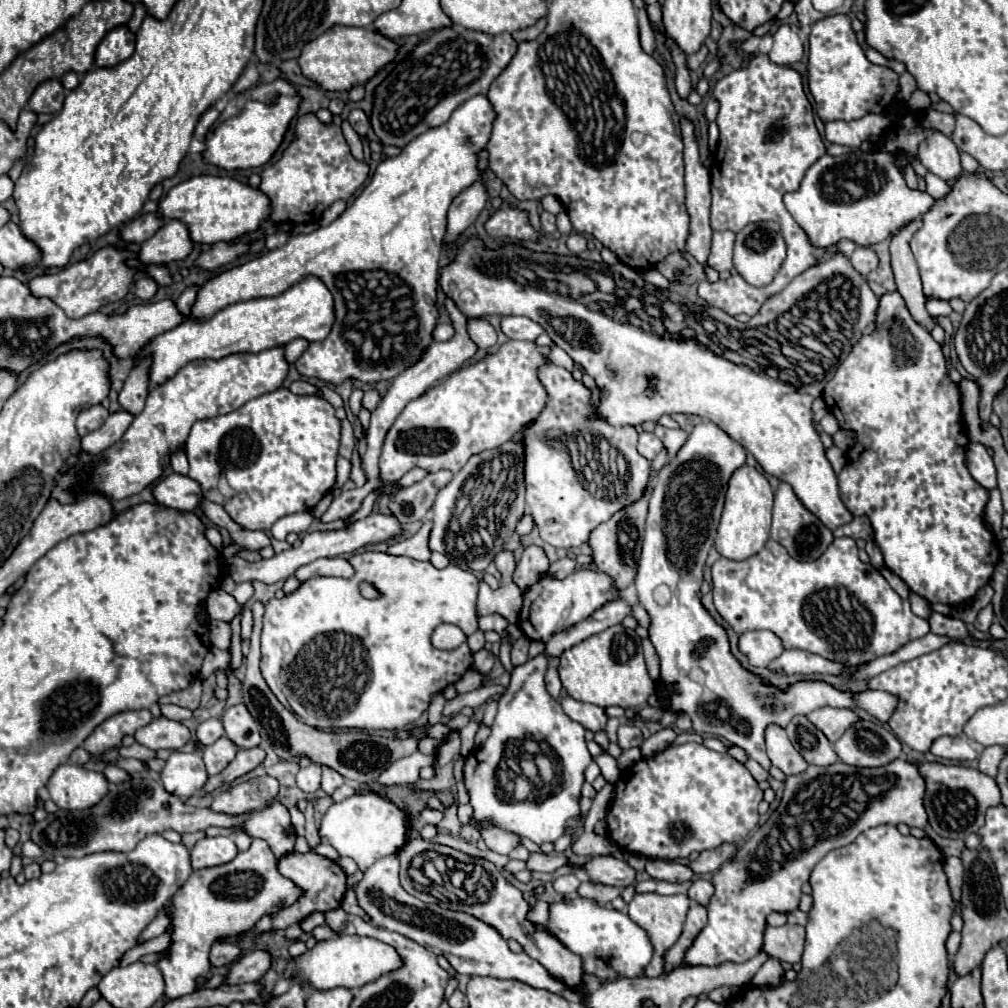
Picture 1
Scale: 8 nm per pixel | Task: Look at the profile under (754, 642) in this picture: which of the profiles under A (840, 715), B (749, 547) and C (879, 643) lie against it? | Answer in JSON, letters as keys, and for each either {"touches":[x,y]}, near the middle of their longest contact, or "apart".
{"A":"apart","B":"apart","C":{"touches":[769,631]}}

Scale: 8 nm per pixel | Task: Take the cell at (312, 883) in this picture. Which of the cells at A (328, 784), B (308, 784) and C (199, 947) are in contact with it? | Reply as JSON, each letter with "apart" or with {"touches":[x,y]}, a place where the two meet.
{"A":"apart","B":"apart","C":{"touches":[285,906]}}

